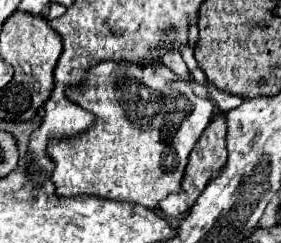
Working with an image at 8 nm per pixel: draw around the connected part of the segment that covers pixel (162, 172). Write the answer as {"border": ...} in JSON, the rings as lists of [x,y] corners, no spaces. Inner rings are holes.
{"border":[[[101,62],[91,68],[83,86],[69,90],[69,98],[79,106],[91,110],[97,118],[93,128],[89,128],[87,132],[59,142],[53,140],[47,146],[49,156],[55,160],[51,180],[55,184],[57,196],[67,198],[85,194],[115,202],[129,202],[145,206],[149,210],[157,210],[159,202],[165,200],[165,196],[179,192],[189,154],[213,116],[213,104],[199,98],[189,88],[189,84],[175,76],[167,66],[143,68],[129,62]],[[171,114],[187,114],[187,118],[177,124]]]}

